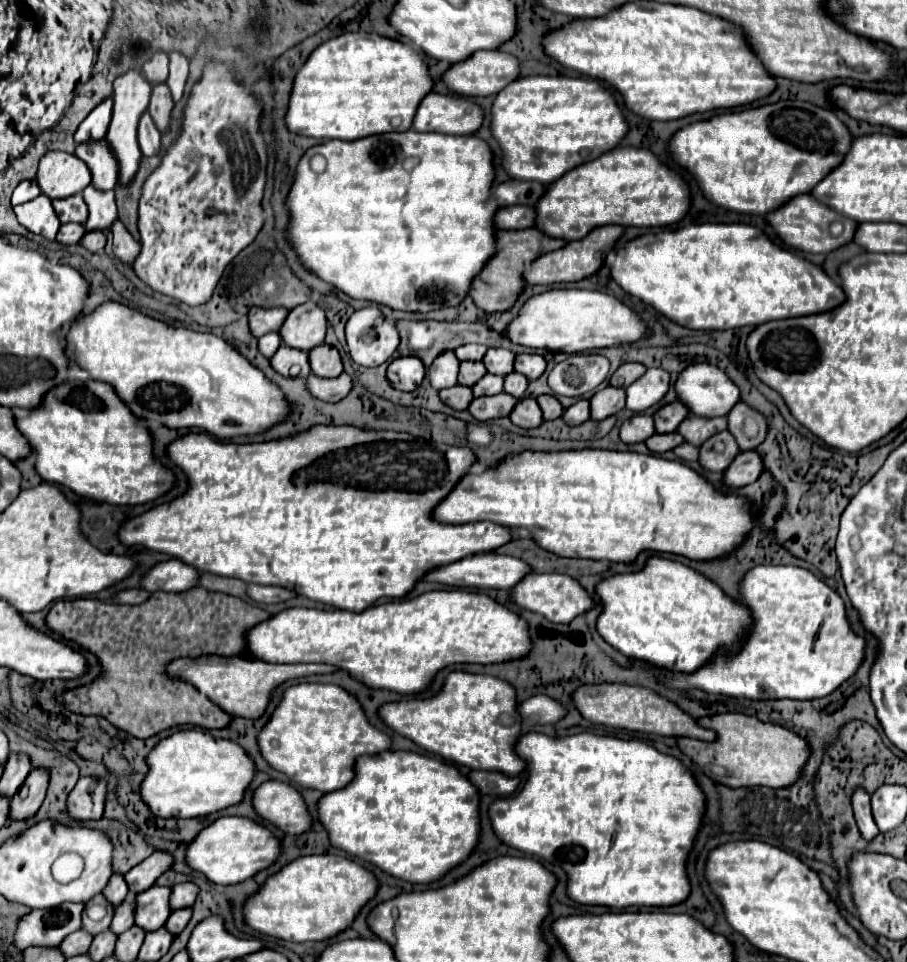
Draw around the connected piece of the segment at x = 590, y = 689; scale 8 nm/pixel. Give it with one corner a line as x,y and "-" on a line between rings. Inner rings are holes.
585,684
579,686
579,690
573,694
575,706
583,714
583,718
611,726
611,728
623,728
631,732
645,732
645,734
659,734
659,736
675,736
675,738
699,738
705,742
715,740
715,732
701,728
693,716
683,712
677,704
667,700
665,696
659,696
657,692
633,686
633,684

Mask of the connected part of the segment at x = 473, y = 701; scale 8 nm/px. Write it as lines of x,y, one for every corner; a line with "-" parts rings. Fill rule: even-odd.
451,672
437,696
385,704
379,716
401,736
459,766
497,770
507,776
519,776
527,768
527,762
515,752
515,744
523,734
515,688
495,676

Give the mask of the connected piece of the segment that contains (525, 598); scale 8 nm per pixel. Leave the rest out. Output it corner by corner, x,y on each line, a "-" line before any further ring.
535,572
527,574
515,586
515,590
511,590
511,594
515,604
527,610
533,610
537,614
543,614
549,622
555,622
555,624
569,624
573,618
595,608
595,600
587,594
587,590
579,584
579,580
565,574
535,574

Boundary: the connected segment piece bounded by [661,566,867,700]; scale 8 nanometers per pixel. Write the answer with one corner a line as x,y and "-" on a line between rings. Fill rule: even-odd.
755,566
753,570
749,570
745,574
745,580
741,584
741,602
745,606
751,608
753,612
753,628
751,632
747,634
745,642
743,642
743,648
731,656
731,654
725,654
725,652
717,652
717,656
703,668
699,668
697,672
693,674
679,674
679,672
667,672
667,670
661,670
665,674
663,682
673,686
673,688
701,688
705,692
711,692
711,694
723,694
723,696
737,696
737,698
753,698
753,700
769,700
769,698
793,698
793,700
813,700
813,698
823,698
827,694
831,694
833,690
837,690
843,682
847,682
851,676
857,674
863,658
865,658
865,646
867,646
867,640
859,634
855,634
849,626
849,620
847,620
847,612
845,612
845,602
843,598
831,590
823,580
819,580
813,572
805,570
805,568
797,568
797,566

